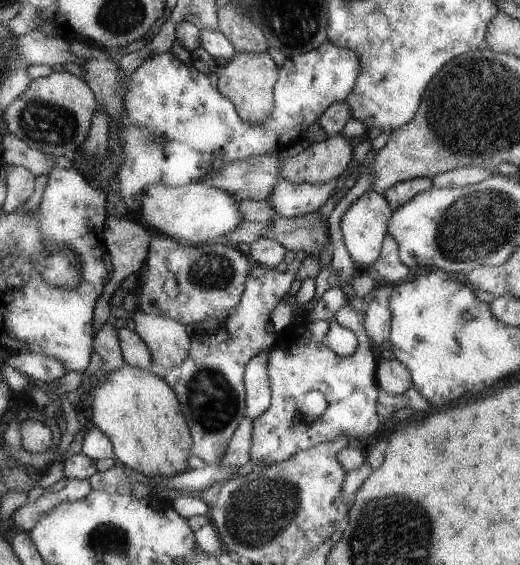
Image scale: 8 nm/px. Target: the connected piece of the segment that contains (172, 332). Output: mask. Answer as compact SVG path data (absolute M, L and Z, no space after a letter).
M130 309L128 318L133 332L148 346L151 353L151 364L158 364L162 370L167 370L180 363L188 355L190 340L186 334L185 326L175 319L161 315L150 315L139 309Z

